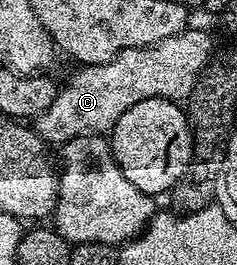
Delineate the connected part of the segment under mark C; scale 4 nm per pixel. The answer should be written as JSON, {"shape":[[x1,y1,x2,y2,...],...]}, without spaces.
{"shape":[[186,29,149,47,120,51,109,63,78,66,78,71,66,81,65,87,63,83,49,108,36,116,31,126,49,145,64,145,80,135,112,132,119,117,139,101,188,100,197,80,214,58,212,55,212,37,205,31]]}

